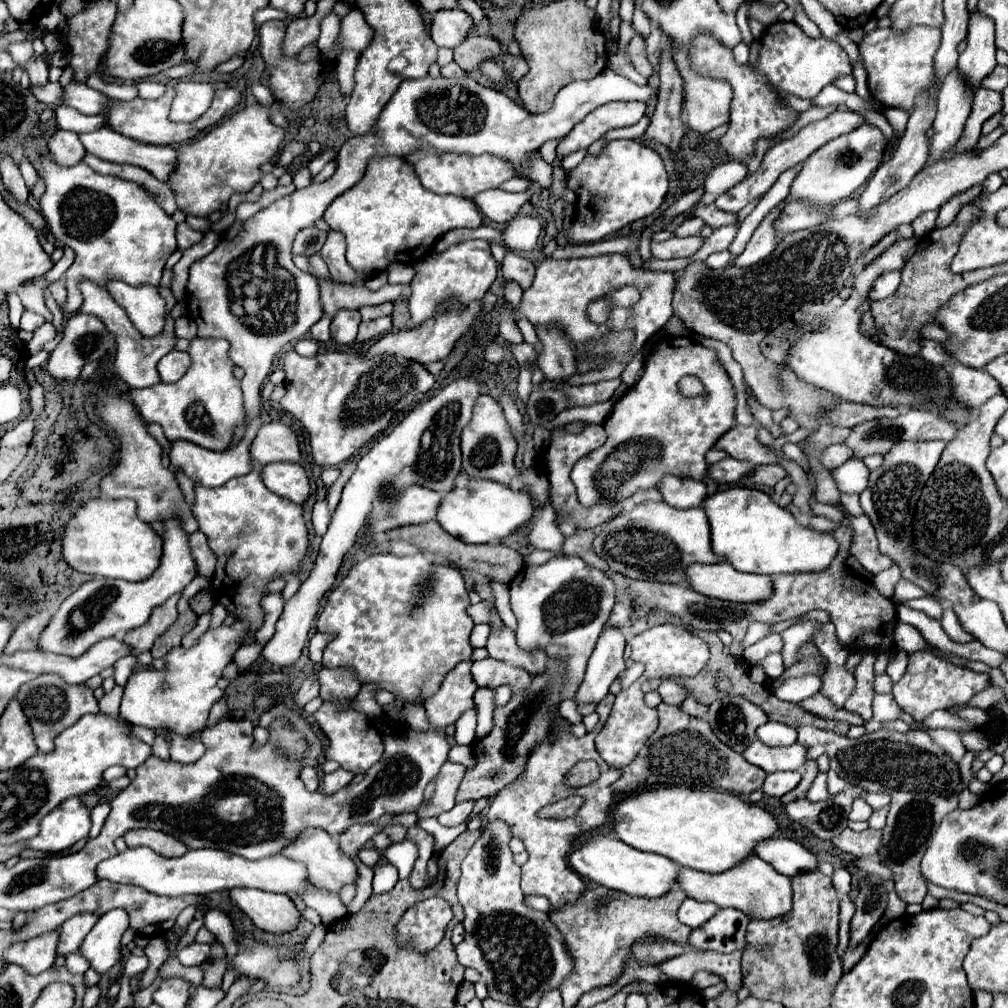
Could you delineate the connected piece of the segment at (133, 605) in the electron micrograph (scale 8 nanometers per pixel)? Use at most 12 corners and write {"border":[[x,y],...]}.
{"border":[[164,522],[144,582],[94,578],[68,596],[38,650],[82,656],[148,622],[196,576],[186,532]]}

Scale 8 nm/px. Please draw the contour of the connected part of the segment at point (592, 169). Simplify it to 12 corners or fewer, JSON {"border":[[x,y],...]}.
{"border":[[636,140],[586,156],[568,238],[586,244],[654,214],[662,158]]}

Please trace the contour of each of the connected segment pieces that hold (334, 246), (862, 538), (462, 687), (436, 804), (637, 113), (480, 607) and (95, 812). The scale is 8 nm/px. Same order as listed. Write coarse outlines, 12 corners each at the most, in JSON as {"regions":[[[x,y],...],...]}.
{"regions":[[[336,230],[328,232],[322,248],[332,278],[354,284],[364,276],[348,268],[344,252],[345,237]],[[866,516],[852,518],[850,554],[868,572],[892,566]],[[470,662],[446,674],[424,708],[446,728],[474,706]],[[444,762],[430,804],[418,818],[440,816],[456,804],[466,766]],[[644,102],[592,110],[556,146],[556,156],[588,148],[612,128],[636,124]],[[488,602],[468,608],[474,624],[488,624],[490,608]],[[102,802],[92,808],[90,838],[102,830],[110,804]]]}

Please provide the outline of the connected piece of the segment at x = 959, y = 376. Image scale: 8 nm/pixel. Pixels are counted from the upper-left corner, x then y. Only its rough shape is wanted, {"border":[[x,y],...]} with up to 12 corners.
{"border":[[948,364],[956,400],[968,408],[1002,392],[984,370]]}

